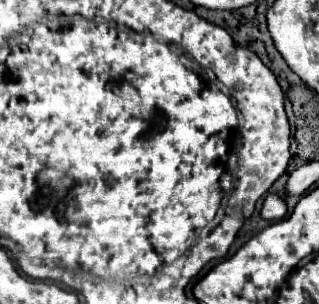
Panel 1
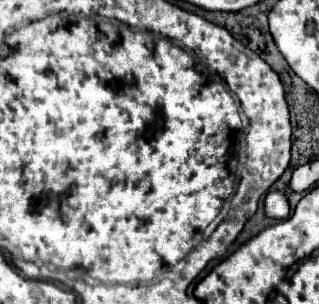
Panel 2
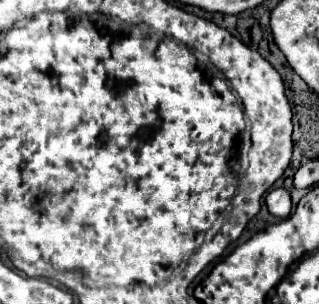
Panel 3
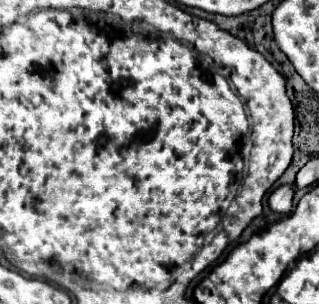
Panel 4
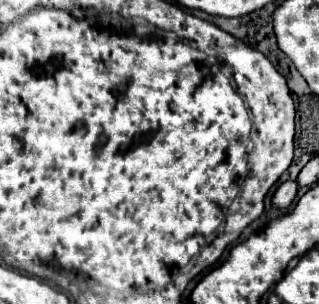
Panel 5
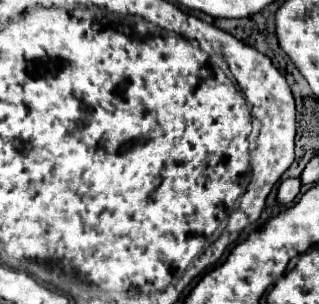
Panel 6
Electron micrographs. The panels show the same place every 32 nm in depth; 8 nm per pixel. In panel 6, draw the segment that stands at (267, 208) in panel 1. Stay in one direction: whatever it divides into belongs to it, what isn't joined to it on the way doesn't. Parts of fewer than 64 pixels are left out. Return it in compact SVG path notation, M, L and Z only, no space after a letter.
M288 178L288 180L284 180L280 184L278 194L276 194L276 200L280 204L290 204L298 196L298 192L300 192L300 180L298 178Z

